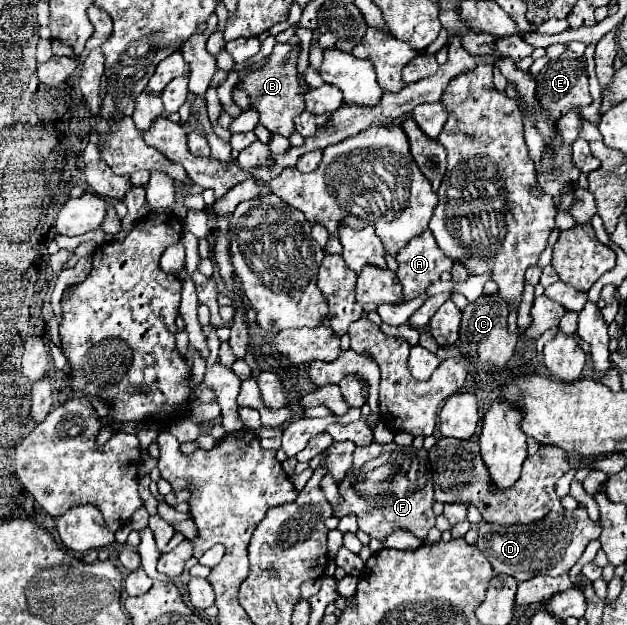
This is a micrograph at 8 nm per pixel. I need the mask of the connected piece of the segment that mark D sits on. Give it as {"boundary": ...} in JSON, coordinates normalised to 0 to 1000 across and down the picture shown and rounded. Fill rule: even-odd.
{"boundary":[[[920,811],[907,824],[911,824],[911,840],[901,846],[885,846],[885,853],[872,853],[876,859],[869,859],[869,846],[863,843],[866,834],[844,840],[812,840],[812,843],[789,837],[767,837],[761,875],[770,882],[770,888],[793,917],[818,920],[825,930],[841,930],[856,917],[888,923],[895,917],[904,917],[920,901],[936,869],[943,862],[952,862],[959,853],[955,837],[939,830],[936,814]]]}

